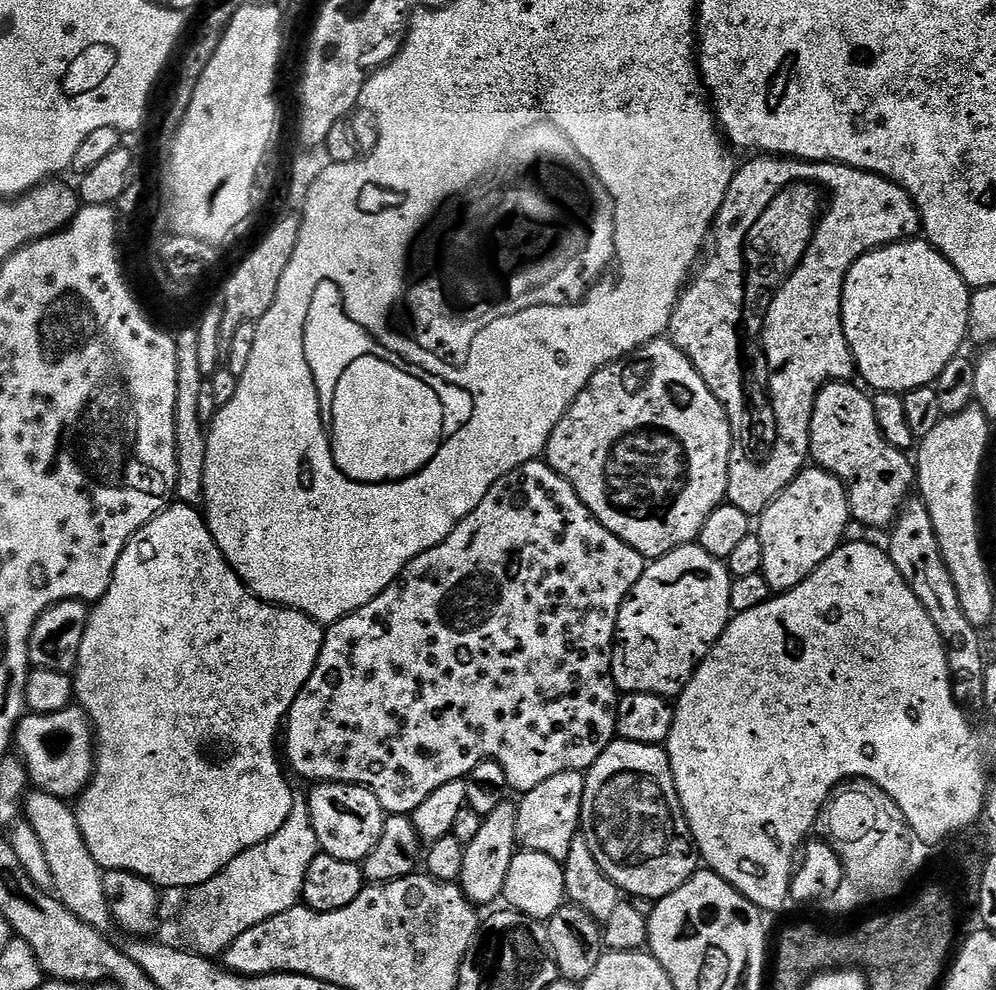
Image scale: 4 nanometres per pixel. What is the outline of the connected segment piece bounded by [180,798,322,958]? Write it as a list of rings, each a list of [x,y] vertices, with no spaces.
[[[293,799],[290,818],[282,822],[277,832],[238,854],[210,882],[202,882],[187,893],[188,901],[180,912],[180,928],[193,944],[191,947],[201,956],[219,957],[250,926],[297,907],[304,895],[306,870],[321,852],[307,799]]]

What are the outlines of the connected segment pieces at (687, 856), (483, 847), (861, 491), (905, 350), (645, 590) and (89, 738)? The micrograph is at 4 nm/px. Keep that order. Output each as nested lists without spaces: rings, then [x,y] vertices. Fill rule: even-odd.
[[[615,739],[606,750],[586,769],[582,810],[580,811],[580,832],[590,842],[598,866],[620,887],[621,893],[641,900],[657,901],[674,894],[702,864],[702,857],[696,847],[696,839],[688,825],[678,790],[674,786],[674,774],[668,761],[668,753],[661,745],[630,742]]]
[[[512,802],[498,806],[498,810],[484,817],[482,830],[478,830],[474,842],[464,845],[462,874],[458,883],[468,895],[468,899],[477,906],[492,904],[496,899],[499,901],[503,897],[506,874],[510,874],[510,862],[518,851],[516,810],[517,805]]]
[[[852,382],[825,384],[816,395],[810,422],[810,456],[815,467],[825,468],[844,483],[844,488],[848,491],[850,516],[855,523],[857,520],[858,523],[869,524],[872,528],[887,529],[909,499],[908,491],[911,488],[913,491],[914,464],[907,451],[890,446],[890,442],[884,440],[878,418],[874,418],[872,396],[863,387],[855,388],[854,385]]]
[[[905,238],[896,244],[888,244],[885,248],[875,248],[873,252],[867,252],[865,256],[858,258],[858,262],[854,262],[854,266],[850,266],[850,270],[846,274],[844,293],[842,294],[842,322],[848,345],[855,354],[859,379],[864,379],[863,383],[876,392],[899,392],[901,394],[915,388],[927,388],[935,385],[942,370],[946,370],[946,366],[950,366],[950,362],[955,356],[961,355],[963,348],[960,347],[963,346],[964,340],[966,344],[969,339],[968,319],[970,318],[971,301],[972,292],[962,278],[962,274],[958,274],[958,270],[954,270],[954,266],[950,266],[947,258],[933,244],[929,244],[927,239]]]
[[[699,543],[684,544],[680,548],[675,548],[670,554],[660,556],[657,560],[651,561],[645,567],[642,578],[638,578],[638,582],[632,587],[630,593],[625,599],[624,604],[620,607],[618,614],[618,622],[616,623],[616,643],[612,649],[612,677],[616,683],[617,689],[621,693],[629,692],[645,692],[646,694],[654,694],[665,698],[679,697],[684,691],[686,685],[690,682],[692,675],[696,673],[696,668],[704,659],[706,654],[710,654],[710,650],[718,642],[718,638],[724,633],[724,628],[728,625],[728,621],[732,619],[734,613],[730,606],[730,586],[734,577],[728,573],[727,563],[718,558],[714,558],[710,554],[706,554],[706,550],[701,548]]]
[[[69,706],[45,716],[25,715],[16,726],[14,748],[28,767],[29,781],[41,792],[68,802],[79,797],[92,781],[96,763],[94,729],[79,706]]]

